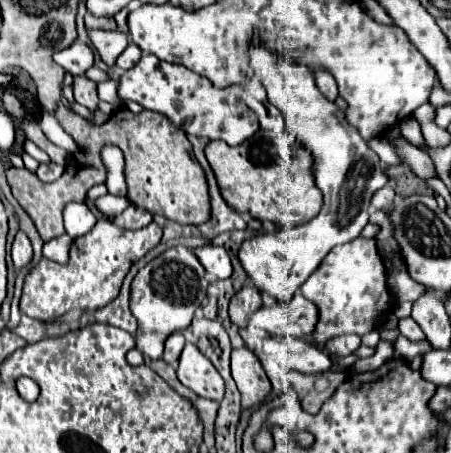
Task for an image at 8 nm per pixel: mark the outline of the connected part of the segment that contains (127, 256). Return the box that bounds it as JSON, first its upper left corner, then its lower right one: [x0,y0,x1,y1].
[19,222,161,322]

